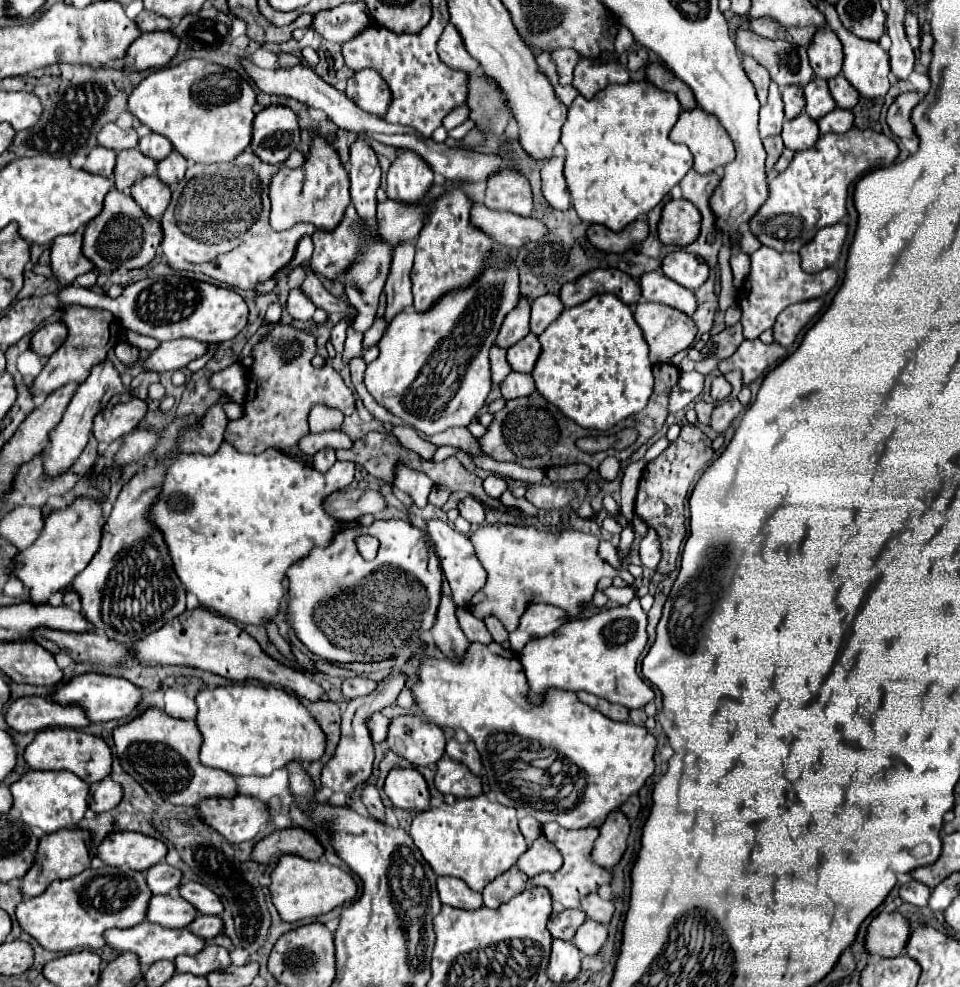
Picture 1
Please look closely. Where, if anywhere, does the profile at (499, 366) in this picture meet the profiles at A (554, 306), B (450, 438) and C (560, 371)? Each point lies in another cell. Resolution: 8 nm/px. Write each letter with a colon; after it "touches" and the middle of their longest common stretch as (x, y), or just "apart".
A: apart
B: apart
C: apart

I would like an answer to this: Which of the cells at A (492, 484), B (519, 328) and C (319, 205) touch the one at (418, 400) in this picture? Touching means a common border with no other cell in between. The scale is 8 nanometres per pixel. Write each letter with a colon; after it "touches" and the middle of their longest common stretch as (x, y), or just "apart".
A: apart
B: touches (504, 318)
C: apart

